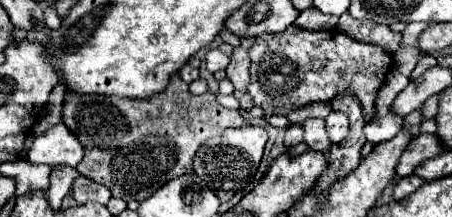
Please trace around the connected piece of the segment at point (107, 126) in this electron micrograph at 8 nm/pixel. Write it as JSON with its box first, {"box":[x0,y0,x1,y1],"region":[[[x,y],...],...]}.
{"box":[62,73,244,201],"region":[[[178,73],[170,77],[168,87],[152,95],[150,99],[126,99],[116,95],[80,95],[80,93],[66,93],[62,103],[62,123],[74,133],[74,137],[84,147],[84,159],[78,163],[76,171],[104,187],[110,189],[112,197],[122,201],[142,201],[150,197],[160,185],[172,181],[174,177],[192,173],[192,159],[200,145],[206,143],[210,137],[220,137],[230,127],[242,127],[244,119],[240,111],[226,109],[216,101],[212,91],[204,95],[192,95],[188,91],[188,83],[182,81]]]}

